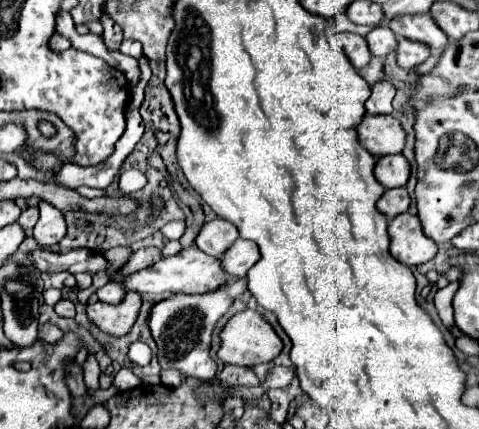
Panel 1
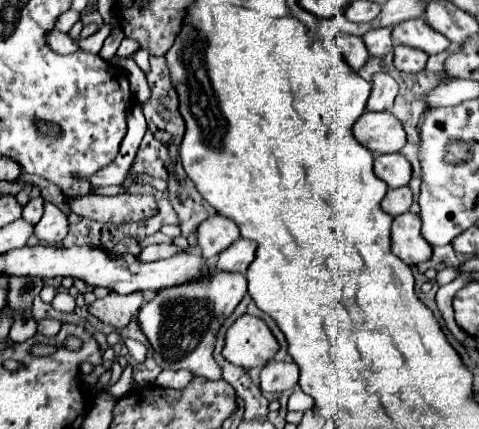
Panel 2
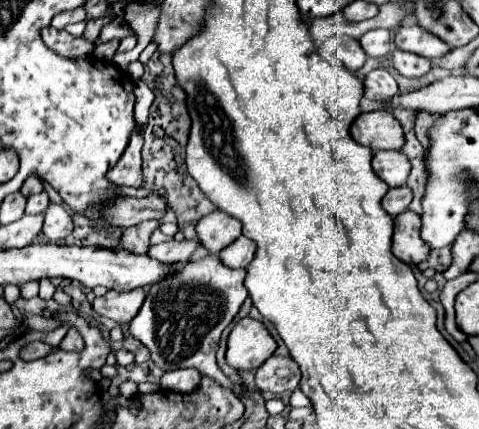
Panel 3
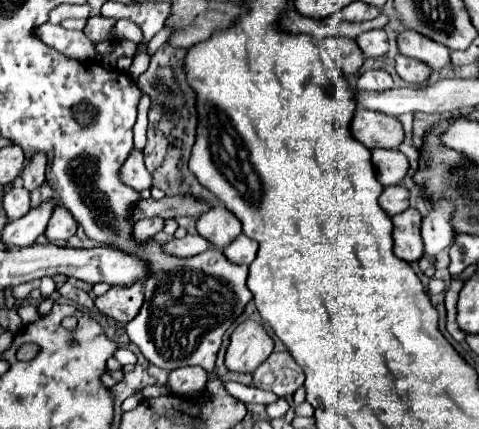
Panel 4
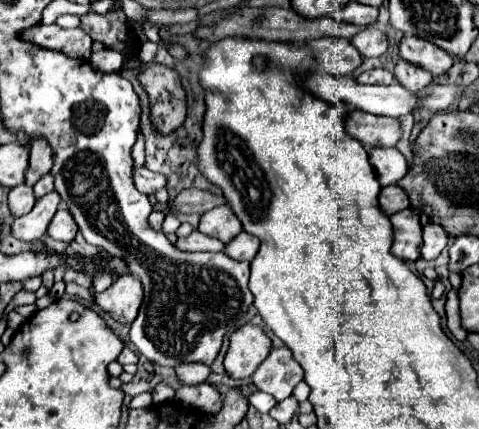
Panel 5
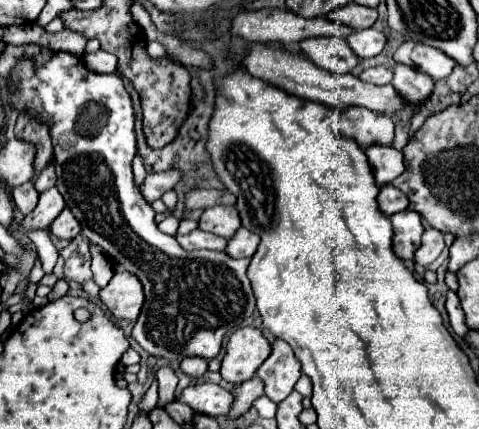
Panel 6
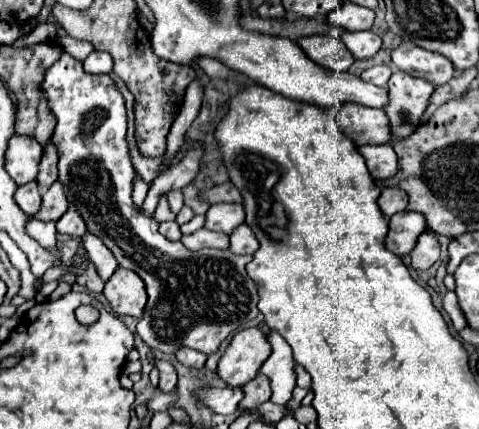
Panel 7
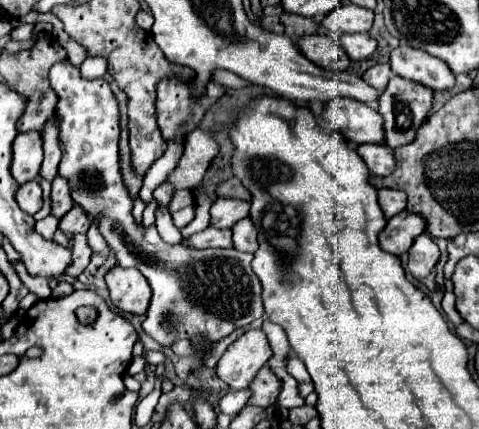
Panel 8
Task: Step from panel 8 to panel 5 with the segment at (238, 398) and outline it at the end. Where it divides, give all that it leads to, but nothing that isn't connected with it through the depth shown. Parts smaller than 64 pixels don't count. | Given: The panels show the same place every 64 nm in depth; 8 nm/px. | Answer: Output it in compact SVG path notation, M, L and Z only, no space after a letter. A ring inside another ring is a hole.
M206 382L200 386L182 386L180 390L176 390L174 400L180 404L188 404L198 412L218 412L222 402L220 394Z

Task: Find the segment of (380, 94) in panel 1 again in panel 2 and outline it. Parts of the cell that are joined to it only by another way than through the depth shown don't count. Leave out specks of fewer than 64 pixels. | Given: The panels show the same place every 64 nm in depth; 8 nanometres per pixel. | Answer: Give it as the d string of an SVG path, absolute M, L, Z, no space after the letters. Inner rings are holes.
M378 72L372 78L372 94L368 100L366 110L370 112L388 112L392 110L392 102L398 94L398 84L392 76L388 76L386 72Z

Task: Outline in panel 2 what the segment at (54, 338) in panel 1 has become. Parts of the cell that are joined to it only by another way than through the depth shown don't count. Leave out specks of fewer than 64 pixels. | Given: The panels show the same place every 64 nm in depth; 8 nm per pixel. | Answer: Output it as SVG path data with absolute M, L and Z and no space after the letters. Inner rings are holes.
M40 320L38 326L40 326L38 332L50 338L50 336L56 336L56 334L60 332L60 326L62 326L62 324L60 324L58 320Z

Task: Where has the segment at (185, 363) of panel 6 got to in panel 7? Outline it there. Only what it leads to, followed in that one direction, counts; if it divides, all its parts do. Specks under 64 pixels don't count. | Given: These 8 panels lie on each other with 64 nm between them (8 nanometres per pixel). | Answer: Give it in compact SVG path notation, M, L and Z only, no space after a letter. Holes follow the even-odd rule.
M182 348L182 352L176 354L176 358L178 358L180 364L184 364L184 366L188 366L188 368L196 368L196 370L204 368L204 364L206 364L206 356L204 356L202 352L196 352L196 350L186 350L186 348Z

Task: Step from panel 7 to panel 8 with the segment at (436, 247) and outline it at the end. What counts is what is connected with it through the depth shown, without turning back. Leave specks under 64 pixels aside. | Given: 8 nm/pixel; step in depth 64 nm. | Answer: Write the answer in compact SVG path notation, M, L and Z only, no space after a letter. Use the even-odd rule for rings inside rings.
M420 234L420 236L416 238L416 242L412 244L408 256L410 256L408 272L410 272L414 278L422 280L422 278L426 278L426 276L432 272L434 264L436 264L438 258L440 258L440 250L438 250L438 246L436 246L436 242L434 242L432 236Z

